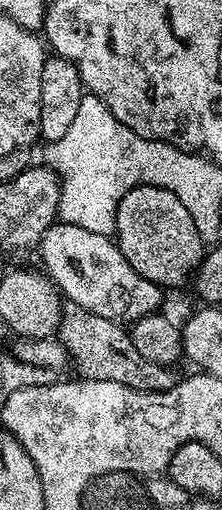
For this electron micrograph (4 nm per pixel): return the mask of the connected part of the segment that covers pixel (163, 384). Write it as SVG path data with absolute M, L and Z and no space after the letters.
M67 302L63 308L62 332L63 349L86 380L109 380L145 392L161 392L177 385L175 370L171 366L157 366L145 360L131 343L130 333L120 323L105 320L105 316L93 316L93 312L85 312L85 308Z

